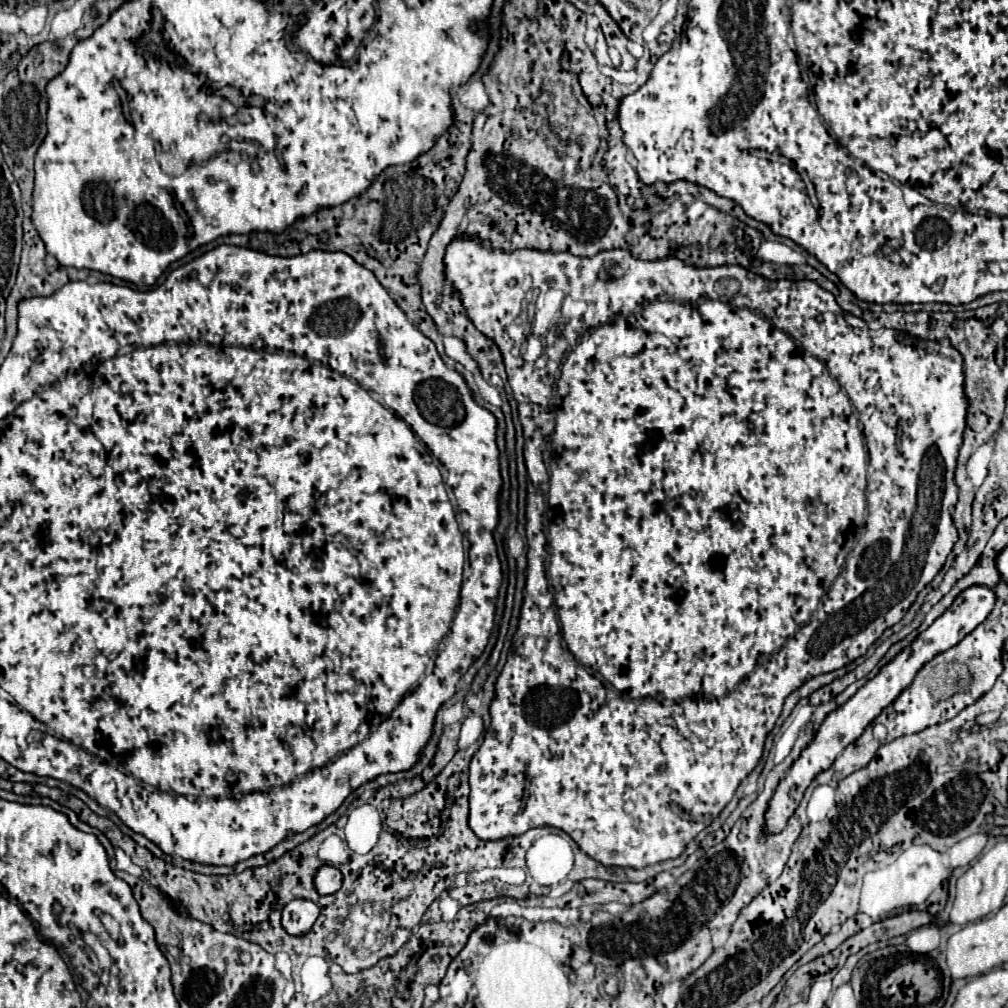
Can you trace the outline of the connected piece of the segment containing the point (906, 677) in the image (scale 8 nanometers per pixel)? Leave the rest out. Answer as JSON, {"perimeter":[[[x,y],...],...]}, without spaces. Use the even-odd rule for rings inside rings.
{"perimeter":[[[974,586],[964,590],[954,604],[926,630],[922,632],[906,650],[902,650],[892,662],[888,662],[872,680],[866,682],[866,686],[862,686],[846,704],[842,704],[840,708],[836,708],[834,712],[830,712],[826,716],[826,720],[822,722],[820,730],[816,732],[814,740],[802,750],[800,758],[792,764],[792,768],[788,770],[788,774],[780,780],[768,810],[766,810],[766,824],[764,824],[764,834],[778,834],[786,828],[788,818],[794,814],[794,810],[798,808],[806,788],[812,784],[812,780],[822,774],[824,770],[828,770],[832,766],[832,762],[836,760],[838,754],[842,754],[842,750],[852,744],[854,740],[858,740],[858,736],[866,730],[866,726],[872,724],[872,720],[890,704],[898,698],[898,694],[914,680],[916,672],[932,660],[932,656],[956,646],[966,634],[970,634],[980,622],[986,620],[986,616],[990,614],[990,610],[994,608],[994,592],[984,588],[984,586]]]}

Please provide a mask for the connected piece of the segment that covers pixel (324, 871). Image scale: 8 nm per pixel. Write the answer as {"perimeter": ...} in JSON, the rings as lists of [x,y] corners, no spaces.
{"perimeter":[[[322,864],[318,866],[312,882],[314,882],[314,888],[320,896],[330,896],[330,894],[336,894],[340,888],[342,888],[342,872],[332,866],[332,864]]]}

